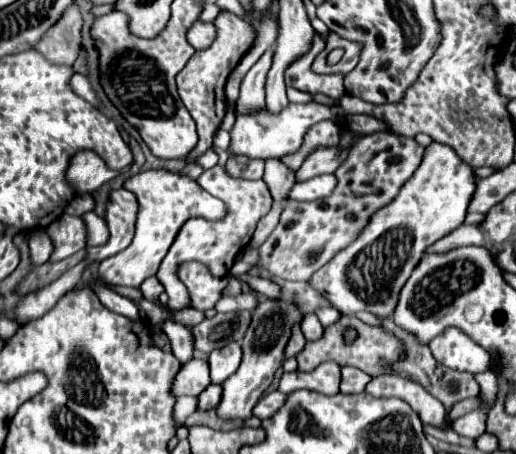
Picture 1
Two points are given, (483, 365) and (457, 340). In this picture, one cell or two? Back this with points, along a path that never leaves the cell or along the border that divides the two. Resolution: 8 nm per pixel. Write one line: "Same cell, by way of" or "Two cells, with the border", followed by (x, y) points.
Same cell, by way of (469, 352)

